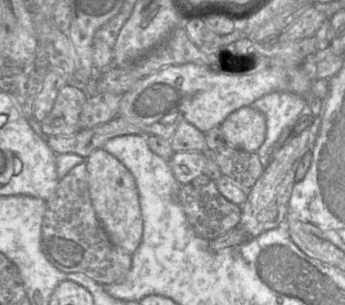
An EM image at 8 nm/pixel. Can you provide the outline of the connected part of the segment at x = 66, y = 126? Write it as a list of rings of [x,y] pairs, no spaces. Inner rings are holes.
[[[62,87],[51,112],[40,121],[43,133],[47,136],[66,136],[80,131],[79,118],[88,97],[77,87]]]

